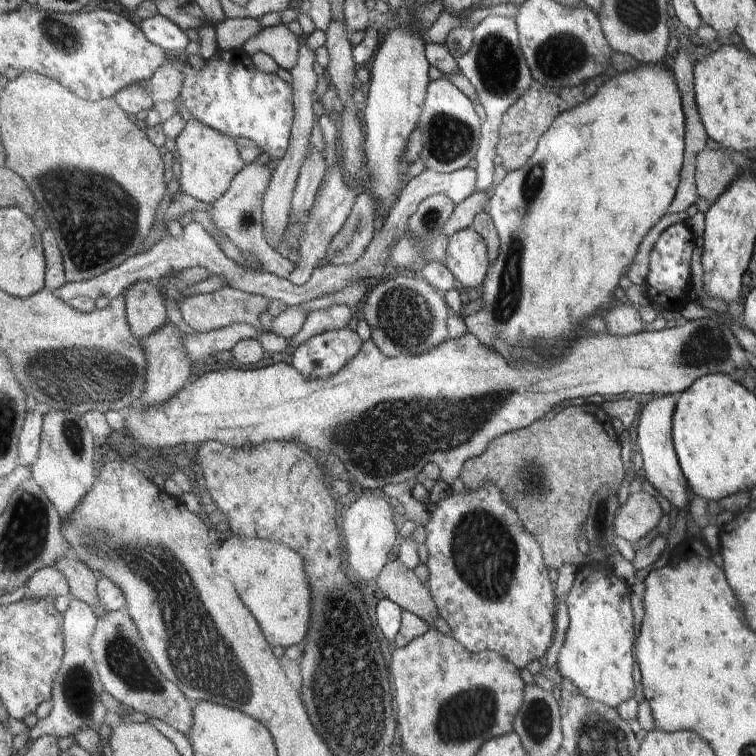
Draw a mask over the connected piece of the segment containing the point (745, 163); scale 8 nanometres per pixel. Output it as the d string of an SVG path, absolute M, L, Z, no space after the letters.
M705 147L695 155L694 183L698 196L713 202L742 172L751 173L751 161L737 151Z

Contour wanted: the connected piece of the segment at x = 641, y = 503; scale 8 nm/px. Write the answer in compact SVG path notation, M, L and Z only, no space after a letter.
M642 489L629 494L613 519L613 534L634 543L651 532L662 512L657 500Z

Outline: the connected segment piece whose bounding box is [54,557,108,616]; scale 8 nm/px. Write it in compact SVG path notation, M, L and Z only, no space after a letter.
M63 557L55 562L54 567L67 578L71 587L71 596L90 604L98 616L108 614L107 610L101 606L101 602L97 600L97 576L87 564Z

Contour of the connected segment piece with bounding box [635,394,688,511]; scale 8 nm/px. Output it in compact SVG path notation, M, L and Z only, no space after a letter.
M671 394L661 398L651 398L640 407L639 422L635 428L635 442L642 458L644 480L655 488L670 506L683 511L688 504L686 496L687 482L679 468L671 438L671 421L673 409L678 395Z

